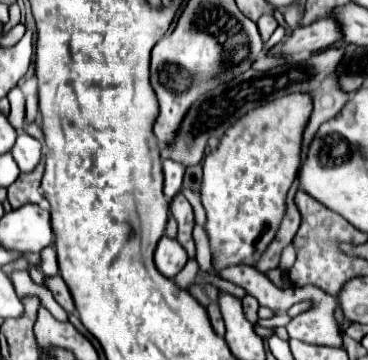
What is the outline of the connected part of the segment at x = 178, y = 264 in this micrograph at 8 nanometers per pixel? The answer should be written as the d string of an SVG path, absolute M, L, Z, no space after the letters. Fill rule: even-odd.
M164 235L156 247L156 253L154 253L154 261L156 261L156 267L158 271L164 275L164 277L174 277L188 261L188 253L186 249L178 243L178 239L170 239L168 235Z

